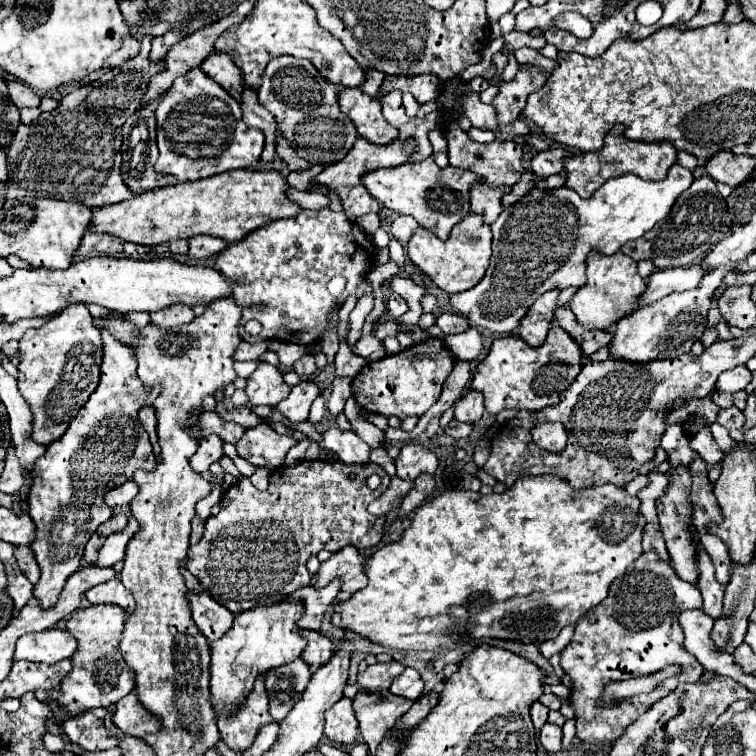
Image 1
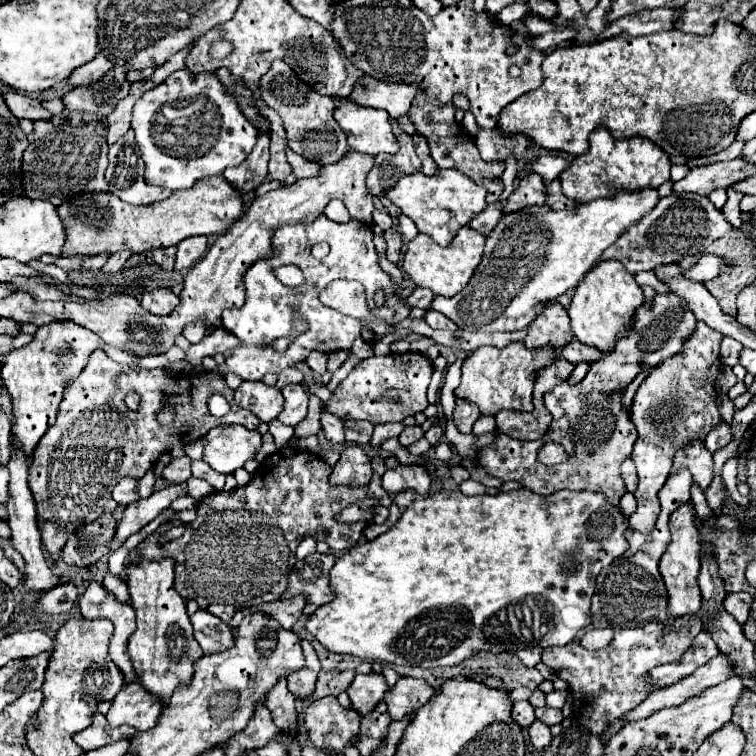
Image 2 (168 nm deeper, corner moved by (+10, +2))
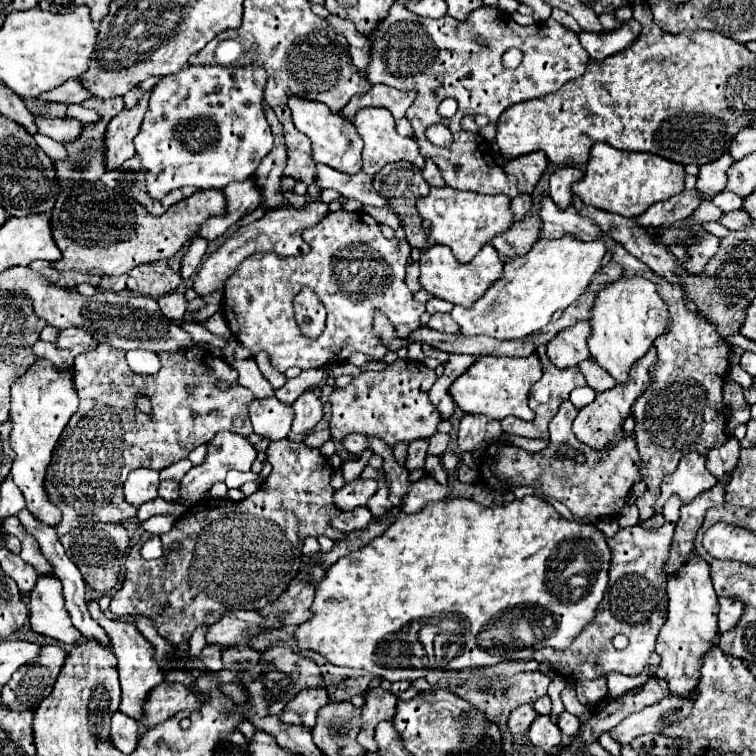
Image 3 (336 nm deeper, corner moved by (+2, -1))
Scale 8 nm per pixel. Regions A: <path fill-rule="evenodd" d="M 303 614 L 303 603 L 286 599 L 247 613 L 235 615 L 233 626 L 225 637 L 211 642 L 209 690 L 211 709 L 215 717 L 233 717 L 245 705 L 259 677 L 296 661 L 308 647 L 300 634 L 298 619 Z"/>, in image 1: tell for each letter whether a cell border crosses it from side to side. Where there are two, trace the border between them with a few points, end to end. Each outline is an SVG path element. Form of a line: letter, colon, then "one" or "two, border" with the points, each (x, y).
A: one

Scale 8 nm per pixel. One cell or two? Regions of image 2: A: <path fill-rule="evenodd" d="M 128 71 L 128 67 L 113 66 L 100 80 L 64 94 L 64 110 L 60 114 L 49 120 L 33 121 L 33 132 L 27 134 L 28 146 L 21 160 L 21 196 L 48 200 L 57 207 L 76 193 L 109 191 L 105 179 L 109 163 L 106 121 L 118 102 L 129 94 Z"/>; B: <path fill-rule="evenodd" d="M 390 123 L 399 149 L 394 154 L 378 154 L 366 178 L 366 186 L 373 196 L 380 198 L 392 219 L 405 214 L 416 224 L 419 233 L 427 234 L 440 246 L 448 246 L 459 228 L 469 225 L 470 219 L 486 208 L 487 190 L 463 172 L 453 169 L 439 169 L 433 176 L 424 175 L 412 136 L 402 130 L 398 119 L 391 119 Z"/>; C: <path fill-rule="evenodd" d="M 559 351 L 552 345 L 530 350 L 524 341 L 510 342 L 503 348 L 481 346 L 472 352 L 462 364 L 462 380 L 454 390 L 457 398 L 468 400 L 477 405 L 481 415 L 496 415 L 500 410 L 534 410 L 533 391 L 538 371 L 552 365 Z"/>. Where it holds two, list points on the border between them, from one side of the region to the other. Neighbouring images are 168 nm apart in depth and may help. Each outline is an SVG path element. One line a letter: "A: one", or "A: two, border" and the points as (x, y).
A: one
B: two, border (420, 169), (416, 168), (411, 172), (403, 174), (384, 193), (401, 212)
C: one

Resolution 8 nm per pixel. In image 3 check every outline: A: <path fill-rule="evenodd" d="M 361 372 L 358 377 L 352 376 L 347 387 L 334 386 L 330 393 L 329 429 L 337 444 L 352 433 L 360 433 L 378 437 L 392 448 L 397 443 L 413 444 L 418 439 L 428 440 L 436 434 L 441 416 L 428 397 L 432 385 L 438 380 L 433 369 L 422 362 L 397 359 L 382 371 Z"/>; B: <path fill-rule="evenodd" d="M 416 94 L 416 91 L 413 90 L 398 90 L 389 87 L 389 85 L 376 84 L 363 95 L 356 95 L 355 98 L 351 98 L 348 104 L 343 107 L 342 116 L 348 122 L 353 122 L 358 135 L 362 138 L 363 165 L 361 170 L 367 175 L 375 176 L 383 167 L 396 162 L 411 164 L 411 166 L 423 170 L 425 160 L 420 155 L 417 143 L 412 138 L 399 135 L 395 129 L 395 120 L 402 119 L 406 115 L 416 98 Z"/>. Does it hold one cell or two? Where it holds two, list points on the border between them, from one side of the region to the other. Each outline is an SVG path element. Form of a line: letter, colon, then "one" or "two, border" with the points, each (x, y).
A: one
B: two, border (395, 119), (382, 107), (363, 107), (354, 116), (353, 121)

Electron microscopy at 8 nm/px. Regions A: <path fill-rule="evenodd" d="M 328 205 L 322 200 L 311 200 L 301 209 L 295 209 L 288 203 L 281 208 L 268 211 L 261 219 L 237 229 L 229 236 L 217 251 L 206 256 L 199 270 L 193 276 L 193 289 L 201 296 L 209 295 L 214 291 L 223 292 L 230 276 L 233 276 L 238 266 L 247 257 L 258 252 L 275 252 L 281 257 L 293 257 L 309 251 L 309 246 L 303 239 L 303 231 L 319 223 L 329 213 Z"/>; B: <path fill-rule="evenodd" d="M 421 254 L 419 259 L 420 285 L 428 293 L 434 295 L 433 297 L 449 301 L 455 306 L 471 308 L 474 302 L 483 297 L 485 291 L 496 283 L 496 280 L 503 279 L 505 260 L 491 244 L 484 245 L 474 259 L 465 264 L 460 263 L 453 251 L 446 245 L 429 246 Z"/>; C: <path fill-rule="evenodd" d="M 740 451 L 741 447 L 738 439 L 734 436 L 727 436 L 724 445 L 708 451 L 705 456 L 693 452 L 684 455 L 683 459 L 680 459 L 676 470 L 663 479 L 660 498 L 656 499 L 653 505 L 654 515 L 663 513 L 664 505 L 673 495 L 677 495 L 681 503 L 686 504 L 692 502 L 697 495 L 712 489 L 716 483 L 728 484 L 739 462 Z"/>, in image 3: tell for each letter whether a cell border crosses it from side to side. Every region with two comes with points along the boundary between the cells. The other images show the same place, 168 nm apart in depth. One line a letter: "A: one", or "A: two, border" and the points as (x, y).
A: one
B: one
C: two, border (705, 455), (706, 468), (719, 481)

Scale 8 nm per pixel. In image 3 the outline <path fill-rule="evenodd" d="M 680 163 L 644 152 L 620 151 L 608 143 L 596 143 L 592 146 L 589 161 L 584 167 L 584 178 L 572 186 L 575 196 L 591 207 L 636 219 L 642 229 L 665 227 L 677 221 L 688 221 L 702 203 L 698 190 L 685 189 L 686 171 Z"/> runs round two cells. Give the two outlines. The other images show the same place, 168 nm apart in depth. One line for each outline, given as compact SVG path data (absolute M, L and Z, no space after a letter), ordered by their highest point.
M596 143L584 167L584 178L573 184L572 191L586 205L632 220L639 218L652 204L685 191L684 168L680 163L654 154L620 151L608 143Z
M692 189L682 191L679 195L674 195L664 202L654 203L642 215L636 219L637 226L642 229L665 227L677 221L688 221L690 216L702 203L703 198L698 190Z

